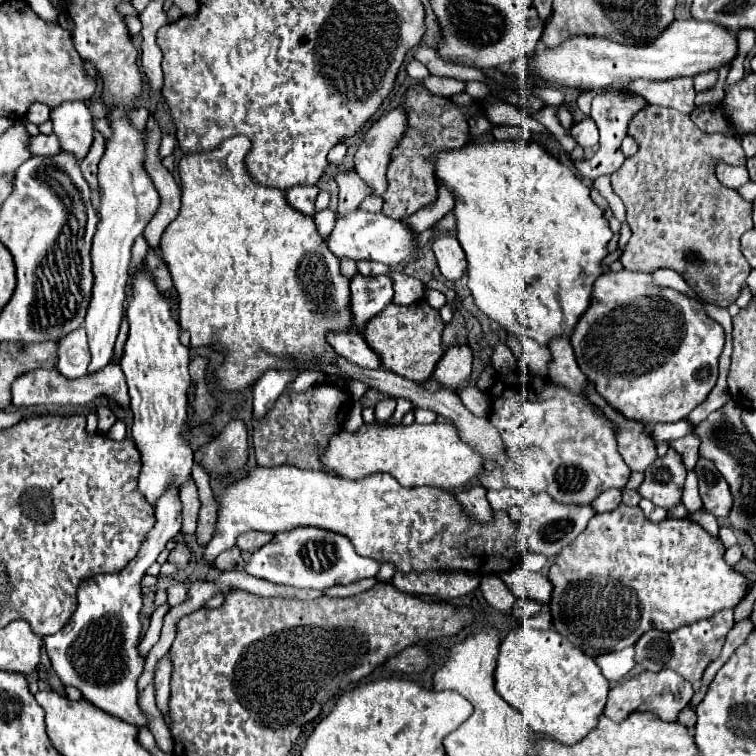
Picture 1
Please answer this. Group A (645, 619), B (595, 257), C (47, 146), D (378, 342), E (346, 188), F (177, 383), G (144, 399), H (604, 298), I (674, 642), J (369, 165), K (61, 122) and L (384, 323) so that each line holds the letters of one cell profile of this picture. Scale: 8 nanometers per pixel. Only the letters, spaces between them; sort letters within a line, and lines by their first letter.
A
B
C
D L
E
F G
H
I
J
K

